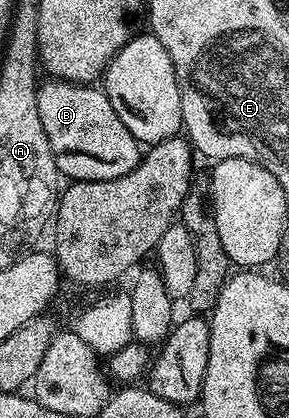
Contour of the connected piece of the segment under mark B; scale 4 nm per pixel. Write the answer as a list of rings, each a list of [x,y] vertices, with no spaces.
[[[47,77],[38,87],[36,108],[40,108],[40,124],[44,124],[44,136],[48,136],[58,173],[65,177],[67,174],[67,179],[76,182],[116,180],[132,172],[142,159],[138,139],[124,128],[124,120],[116,116],[116,108],[112,108],[105,89],[97,85]]]

